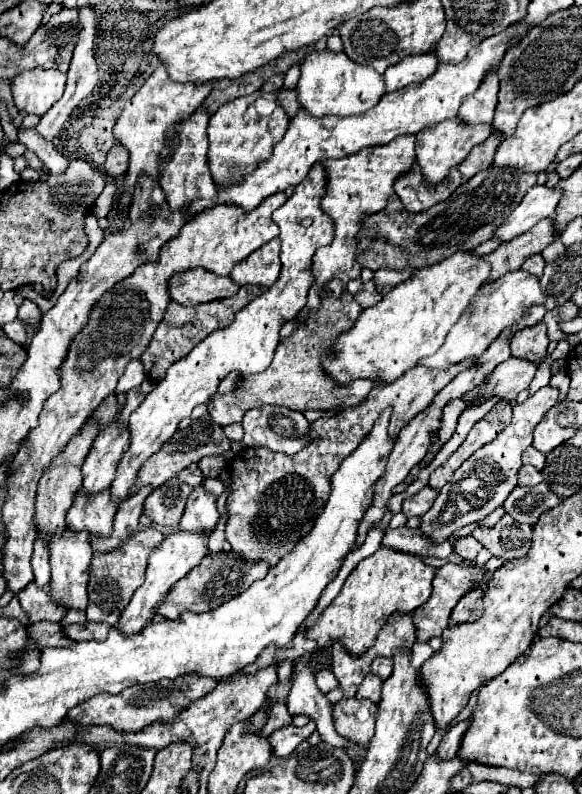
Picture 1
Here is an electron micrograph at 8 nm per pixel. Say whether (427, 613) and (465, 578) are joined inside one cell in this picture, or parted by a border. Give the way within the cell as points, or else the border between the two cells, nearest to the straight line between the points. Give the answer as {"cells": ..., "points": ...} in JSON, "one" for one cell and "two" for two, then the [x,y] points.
{"cells":"one","points":[[431,614],[454,593]]}

